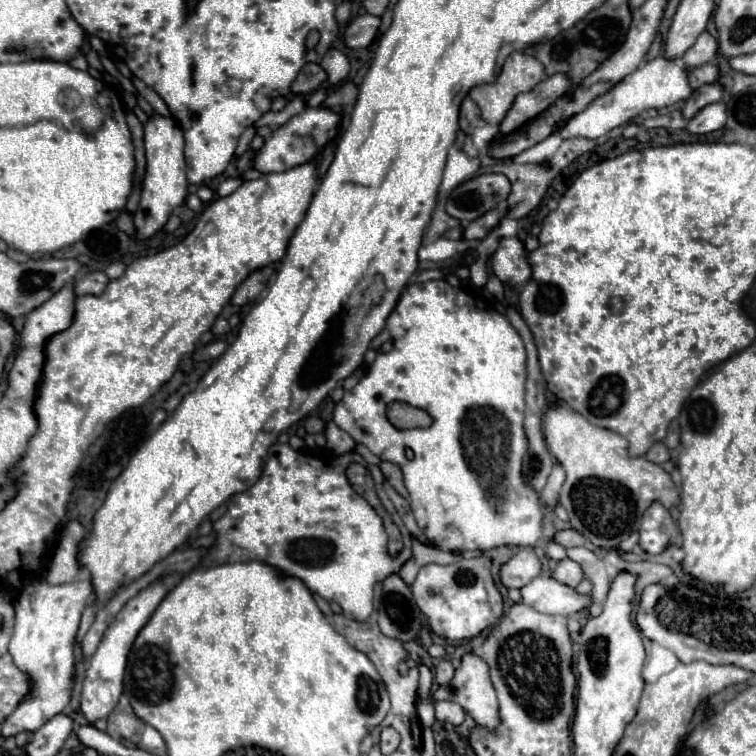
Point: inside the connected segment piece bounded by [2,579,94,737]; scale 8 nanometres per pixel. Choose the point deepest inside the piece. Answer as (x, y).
(47, 616)

